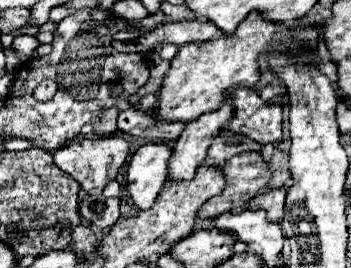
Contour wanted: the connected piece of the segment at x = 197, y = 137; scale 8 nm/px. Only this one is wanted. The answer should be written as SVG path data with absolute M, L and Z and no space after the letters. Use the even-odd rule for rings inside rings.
M224 102L222 108L202 114L196 120L188 122L182 130L180 138L174 142L172 162L170 162L170 178L172 180L190 180L194 178L196 168L204 162L206 150L212 144L214 136L232 120L234 106Z

